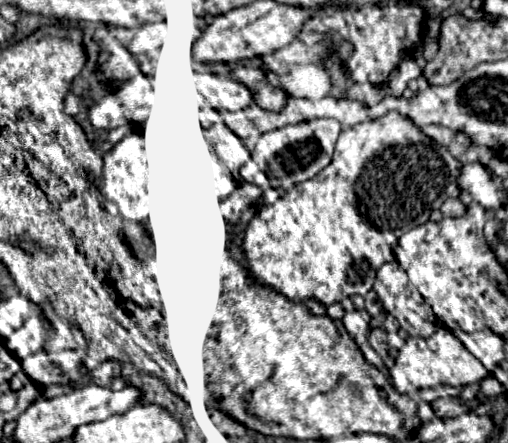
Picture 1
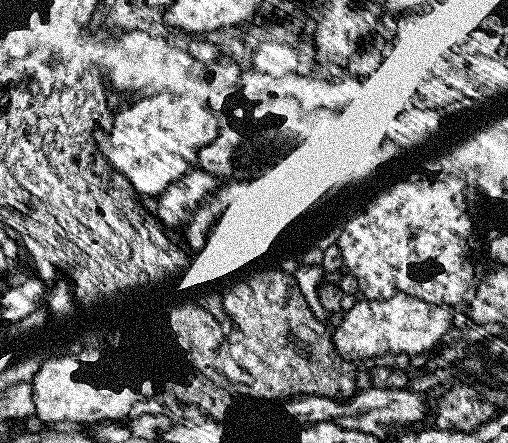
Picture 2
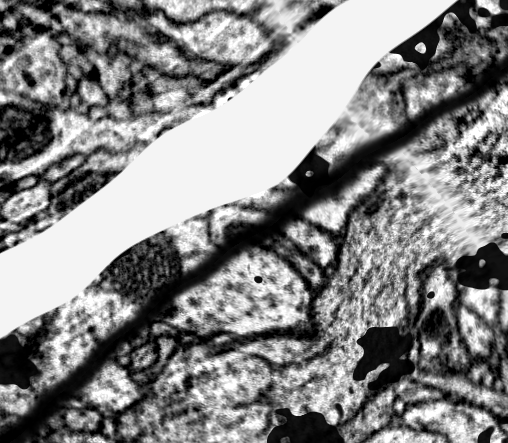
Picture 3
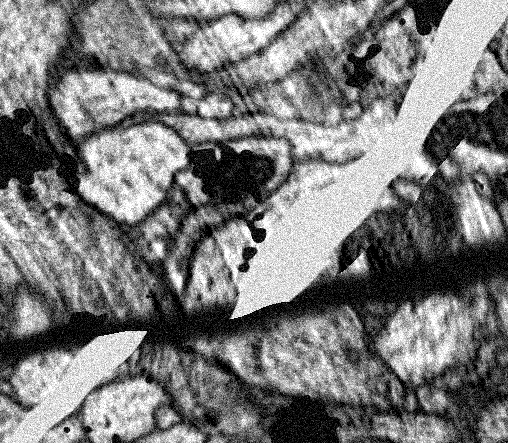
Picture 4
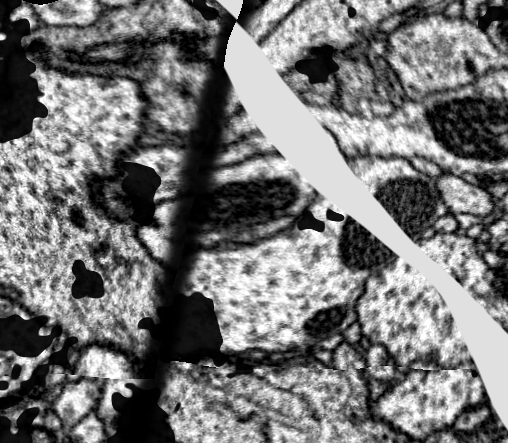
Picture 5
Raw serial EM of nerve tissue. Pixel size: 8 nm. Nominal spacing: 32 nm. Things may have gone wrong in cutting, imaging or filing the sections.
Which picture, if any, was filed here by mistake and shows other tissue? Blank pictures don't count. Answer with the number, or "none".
none

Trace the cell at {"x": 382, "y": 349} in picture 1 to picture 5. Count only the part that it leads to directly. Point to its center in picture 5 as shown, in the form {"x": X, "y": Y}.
{"x": 346, "y": 362}

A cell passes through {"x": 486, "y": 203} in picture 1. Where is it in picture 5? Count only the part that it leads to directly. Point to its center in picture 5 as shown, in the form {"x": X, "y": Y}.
{"x": 464, "y": 199}

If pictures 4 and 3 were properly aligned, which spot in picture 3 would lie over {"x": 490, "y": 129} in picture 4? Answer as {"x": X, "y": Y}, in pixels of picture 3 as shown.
{"x": 18, "y": 144}

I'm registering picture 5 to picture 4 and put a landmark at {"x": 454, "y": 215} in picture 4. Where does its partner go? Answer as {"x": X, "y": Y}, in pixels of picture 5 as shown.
{"x": 443, "y": 196}

